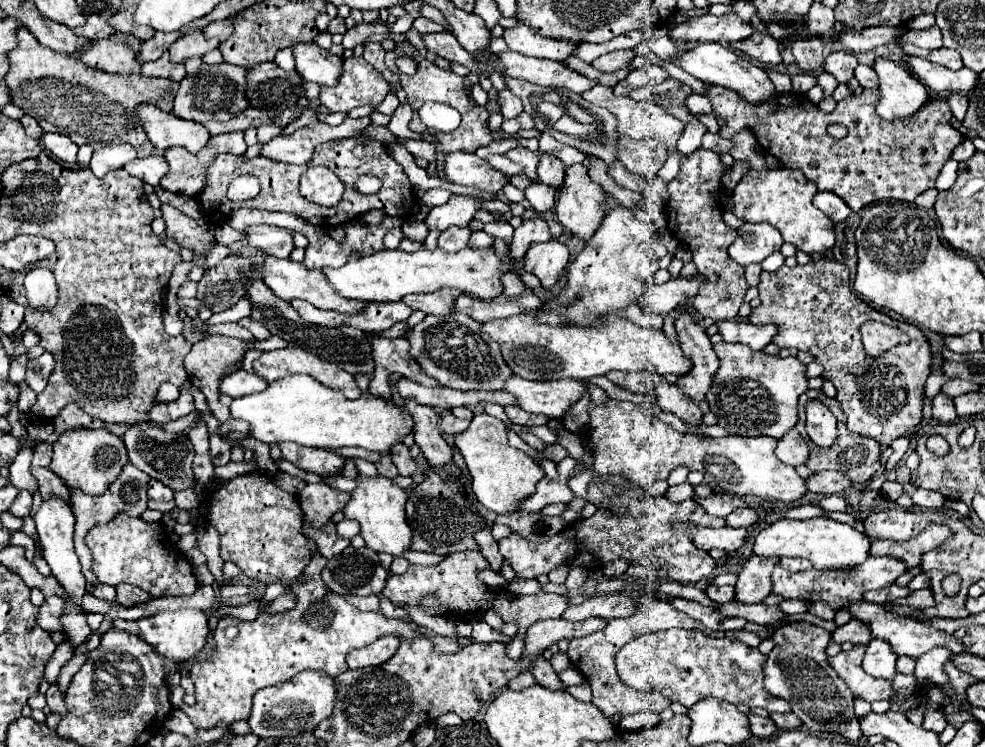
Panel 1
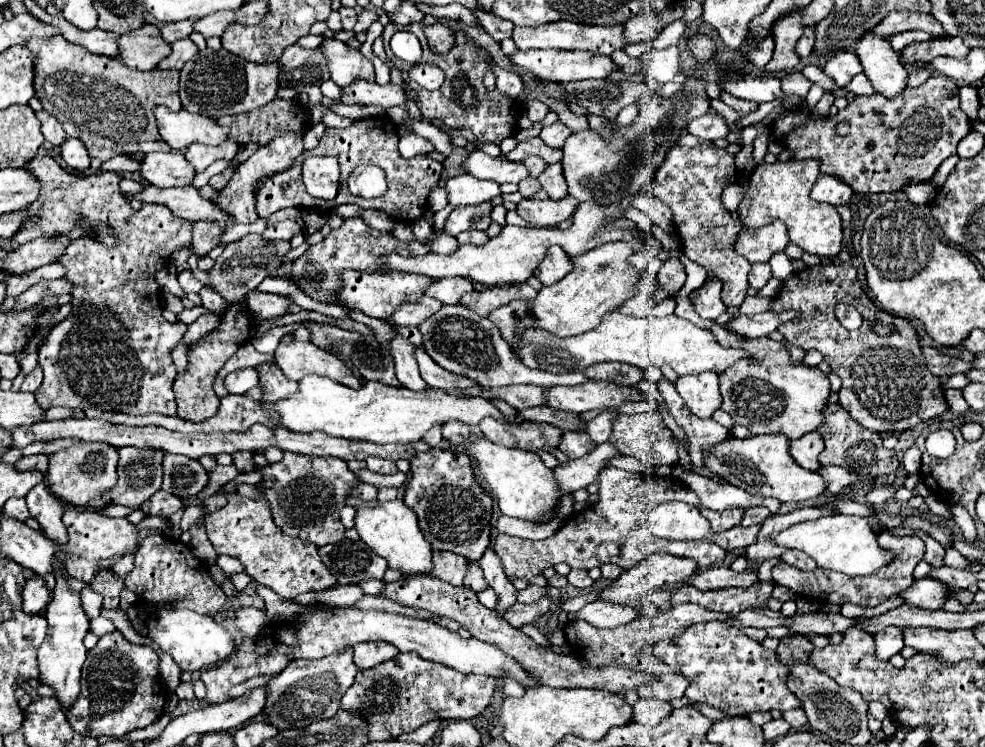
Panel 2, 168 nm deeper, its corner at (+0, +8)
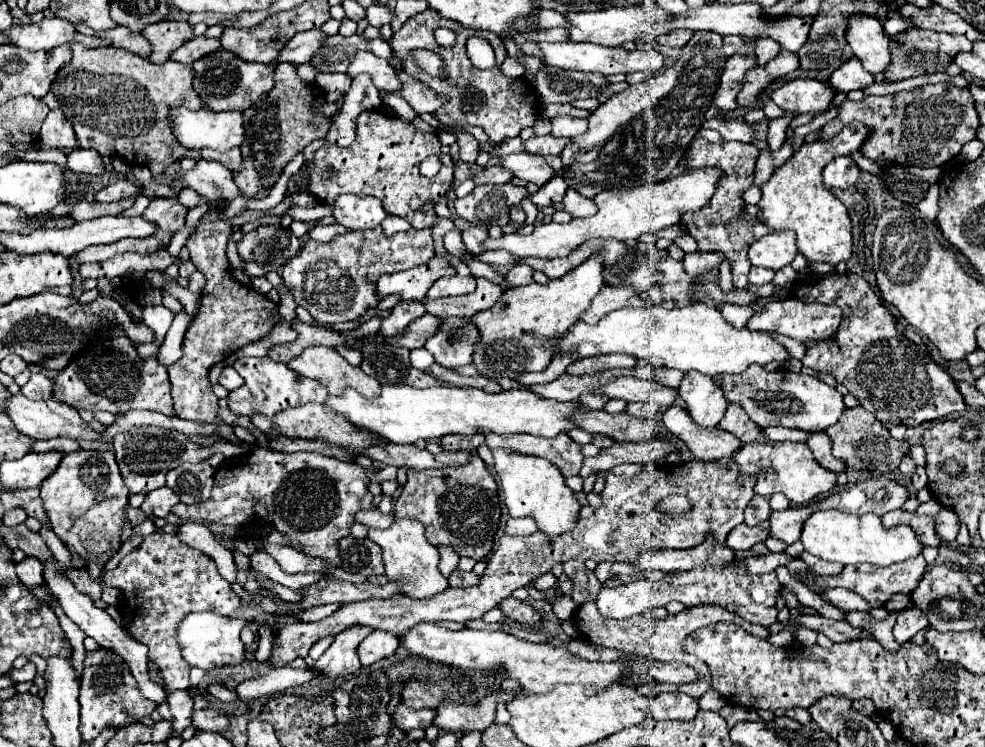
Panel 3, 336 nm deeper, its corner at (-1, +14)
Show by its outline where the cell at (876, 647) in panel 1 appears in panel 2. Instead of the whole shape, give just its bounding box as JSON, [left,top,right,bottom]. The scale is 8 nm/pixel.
[874,626,904,660]

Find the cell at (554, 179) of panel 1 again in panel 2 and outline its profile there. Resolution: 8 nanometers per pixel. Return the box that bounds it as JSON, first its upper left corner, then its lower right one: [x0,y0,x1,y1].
[538,162,568,200]

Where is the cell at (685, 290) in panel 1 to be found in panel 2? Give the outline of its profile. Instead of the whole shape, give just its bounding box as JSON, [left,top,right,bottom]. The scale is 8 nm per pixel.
[618,280,660,318]

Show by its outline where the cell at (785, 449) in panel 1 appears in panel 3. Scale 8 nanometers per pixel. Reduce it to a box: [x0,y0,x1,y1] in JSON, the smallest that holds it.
[807,432,847,472]

